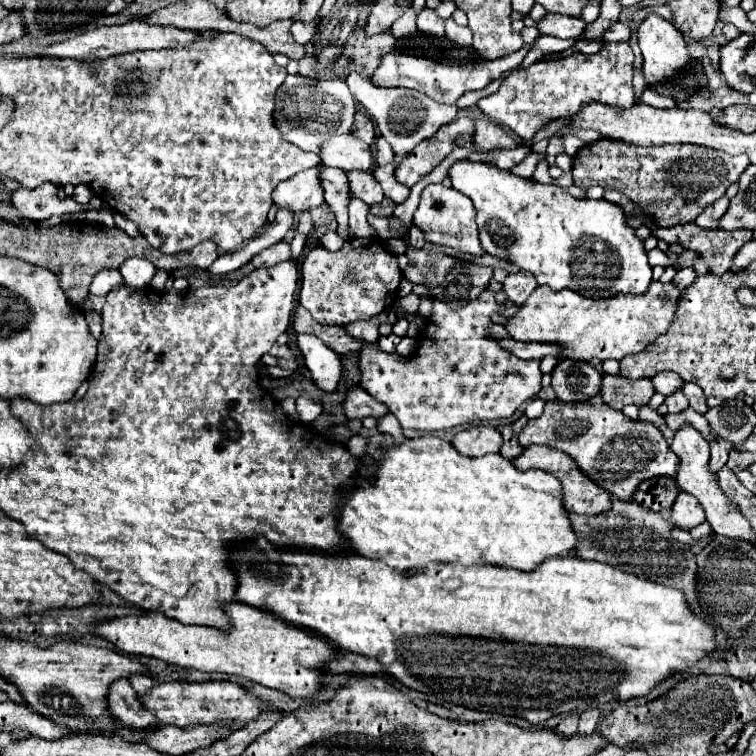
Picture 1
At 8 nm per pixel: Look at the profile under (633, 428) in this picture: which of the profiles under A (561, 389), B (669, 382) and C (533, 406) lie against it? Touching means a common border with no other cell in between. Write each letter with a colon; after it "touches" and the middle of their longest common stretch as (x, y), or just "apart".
A: touches (577, 400)
B: apart
C: touches (540, 413)

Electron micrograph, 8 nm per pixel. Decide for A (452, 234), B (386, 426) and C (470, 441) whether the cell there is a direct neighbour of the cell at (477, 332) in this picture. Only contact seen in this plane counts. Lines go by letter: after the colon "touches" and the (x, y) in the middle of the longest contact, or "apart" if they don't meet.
A: apart
B: touches (396, 418)
C: touches (480, 423)

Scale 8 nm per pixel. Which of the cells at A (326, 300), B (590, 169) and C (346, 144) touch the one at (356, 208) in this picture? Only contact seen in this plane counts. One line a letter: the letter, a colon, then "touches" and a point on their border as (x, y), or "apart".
A: touches (364, 236)
B: apart
C: apart

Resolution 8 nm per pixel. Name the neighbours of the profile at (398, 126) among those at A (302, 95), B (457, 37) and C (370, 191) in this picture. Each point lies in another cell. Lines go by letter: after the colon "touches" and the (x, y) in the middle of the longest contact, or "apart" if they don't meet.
A: touches (351, 93)
B: apart
C: apart

